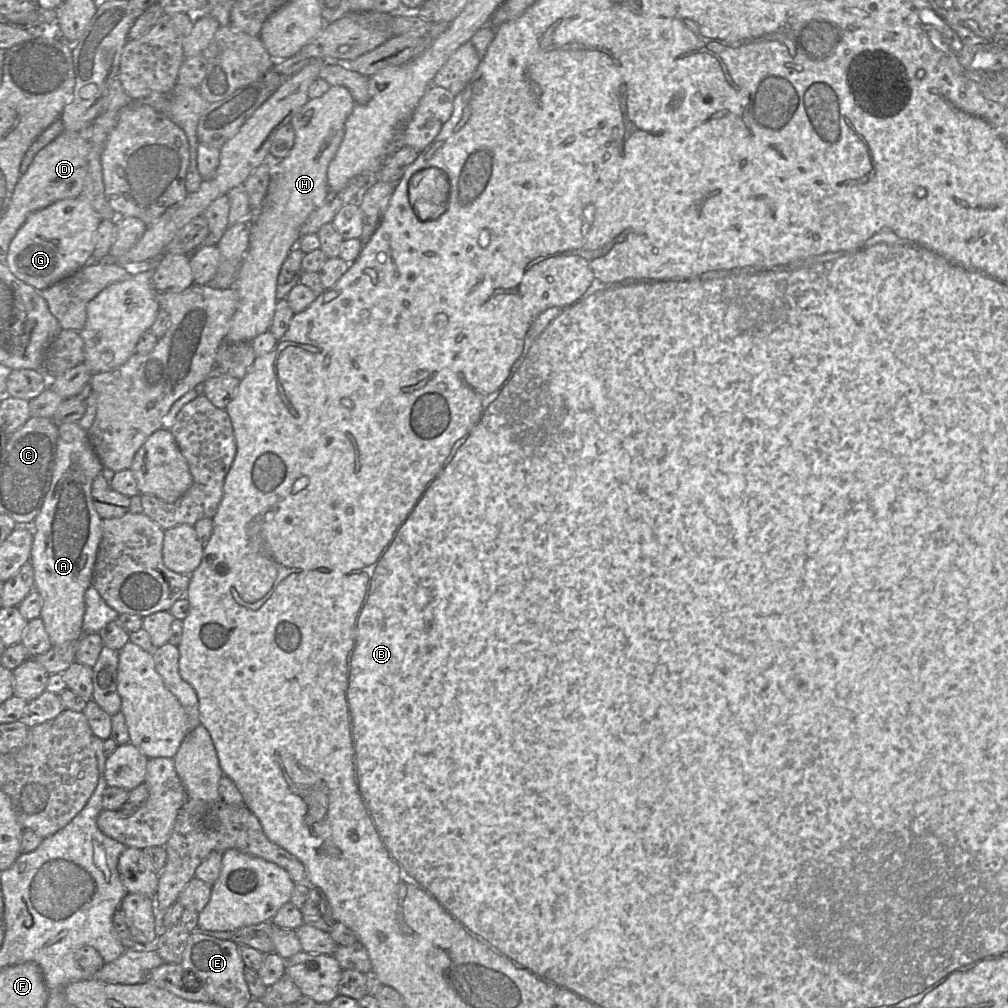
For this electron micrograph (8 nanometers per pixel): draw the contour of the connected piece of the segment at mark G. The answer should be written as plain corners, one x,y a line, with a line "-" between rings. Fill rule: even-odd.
82,196
59,200
28,216
10,243
6,265
14,276
37,291
46,289
91,262
100,222

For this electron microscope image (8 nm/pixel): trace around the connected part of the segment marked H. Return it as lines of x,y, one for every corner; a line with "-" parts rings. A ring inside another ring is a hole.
331,86
321,97
310,99
292,118
295,131
293,148
289,155
281,160
272,160
271,176
266,196
261,209
255,212
253,226
250,231
248,249
243,257
238,277
233,287
238,293
239,304
225,337
228,342
252,342
258,335
268,331
272,324
276,309
277,278
283,262
289,252
298,244
300,228
308,216
320,207
329,191
327,170
334,158
345,132
345,122
355,107
355,101
346,87

